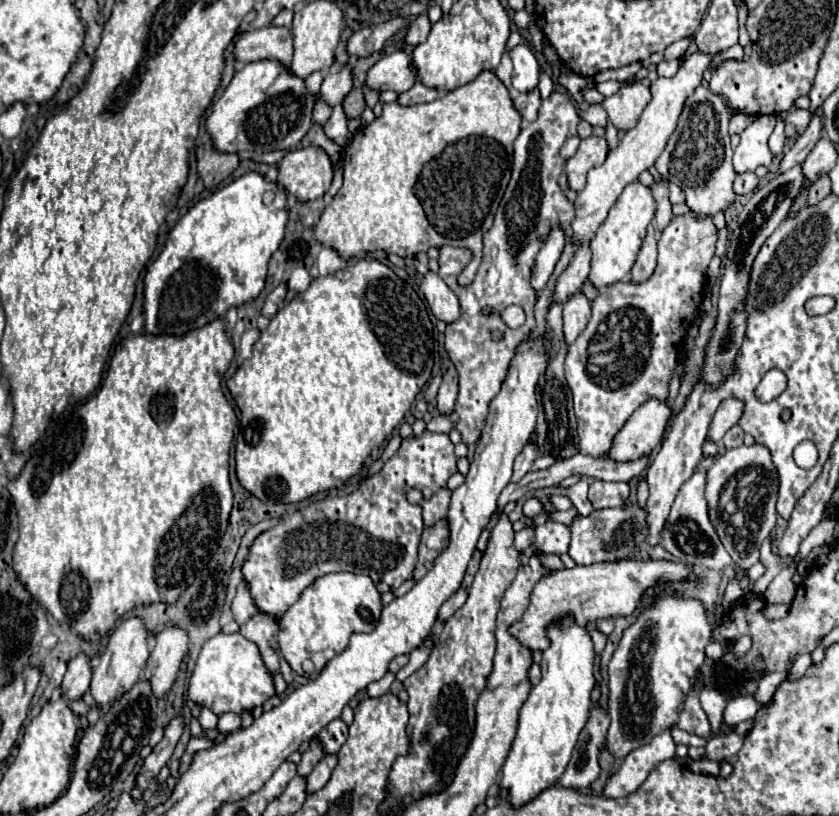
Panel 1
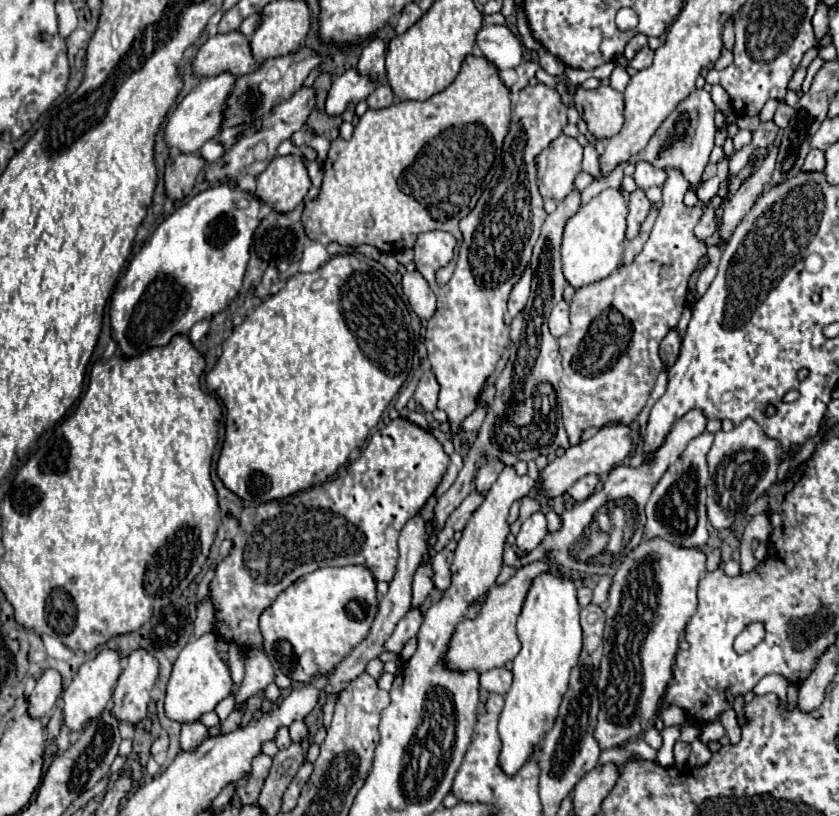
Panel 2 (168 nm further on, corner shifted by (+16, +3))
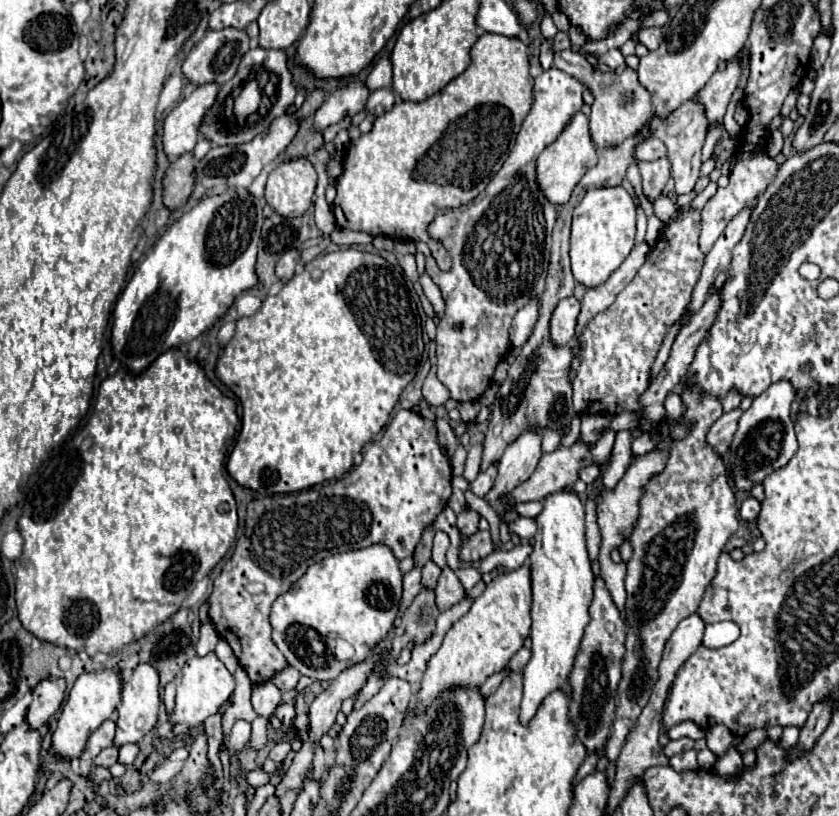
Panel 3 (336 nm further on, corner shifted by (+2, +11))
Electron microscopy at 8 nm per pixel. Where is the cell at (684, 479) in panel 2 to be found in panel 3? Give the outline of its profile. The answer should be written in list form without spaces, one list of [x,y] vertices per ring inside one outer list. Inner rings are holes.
[[[734,408],[730,412],[724,412],[716,424],[710,428],[708,432],[708,444],[718,452],[718,454],[724,454],[730,446],[730,440],[734,438],[734,432],[738,428],[738,420],[744,412],[740,408]]]

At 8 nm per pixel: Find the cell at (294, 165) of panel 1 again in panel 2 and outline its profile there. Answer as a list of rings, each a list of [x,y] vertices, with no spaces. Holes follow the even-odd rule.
[[[296,154],[272,158],[256,182],[256,196],[278,212],[294,210],[312,186],[306,164]]]

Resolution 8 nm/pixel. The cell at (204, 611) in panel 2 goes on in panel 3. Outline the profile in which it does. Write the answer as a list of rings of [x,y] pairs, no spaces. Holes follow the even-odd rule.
[[[212,622],[202,624],[202,628],[200,628],[200,640],[198,640],[198,644],[196,644],[198,656],[210,654],[210,652],[216,648],[218,640],[220,640],[220,636],[218,636],[218,632],[214,630],[214,624],[212,624]]]

